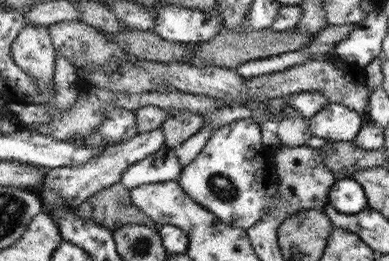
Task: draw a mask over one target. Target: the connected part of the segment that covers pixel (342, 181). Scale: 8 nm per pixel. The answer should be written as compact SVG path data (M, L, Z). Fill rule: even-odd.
M350 177L337 178L328 193L328 201L339 213L354 214L368 209L364 189Z

